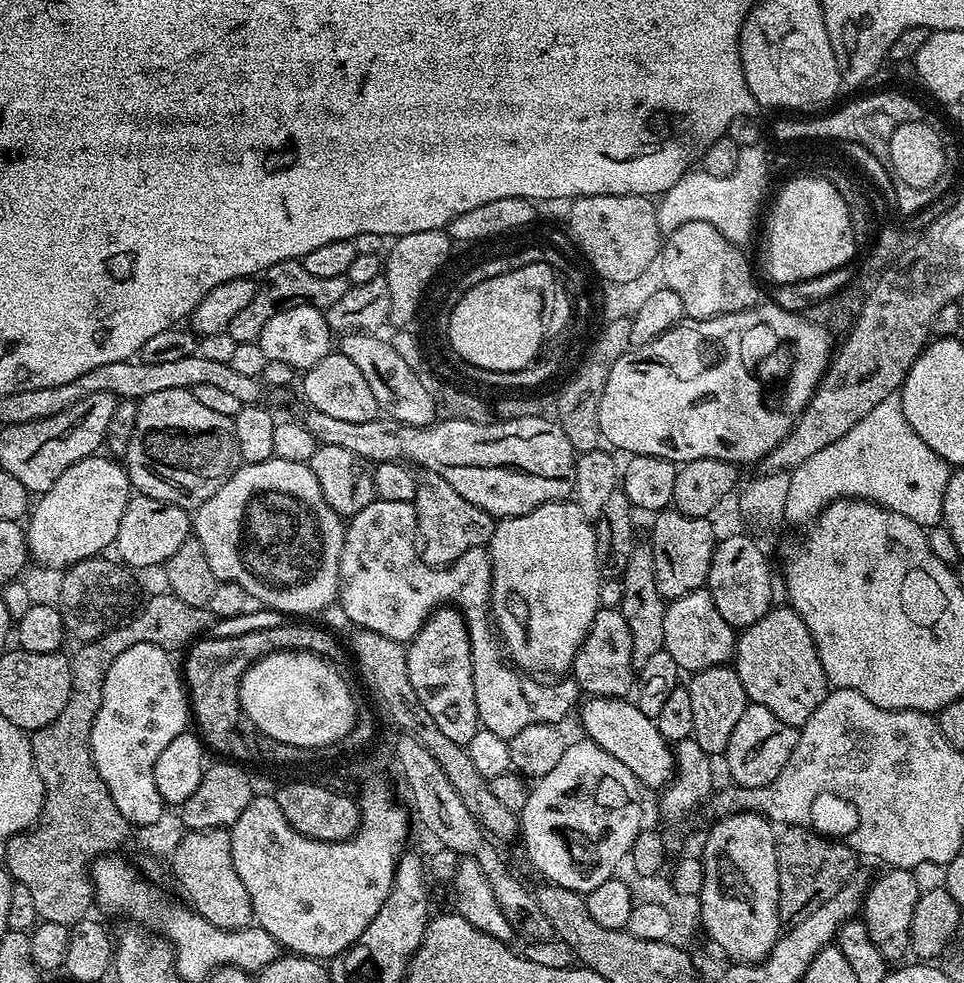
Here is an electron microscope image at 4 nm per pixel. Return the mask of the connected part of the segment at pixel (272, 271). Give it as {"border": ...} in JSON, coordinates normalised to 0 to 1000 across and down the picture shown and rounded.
{"border":[[[294,264],[272,278],[263,303],[259,303],[259,307],[239,327],[235,338],[239,344],[243,344],[245,350],[267,349],[272,340],[272,332],[276,332],[276,328],[284,323],[284,319],[305,311],[326,311],[337,315],[355,303],[361,297],[362,292],[360,281],[329,283],[327,279],[321,279],[317,276],[317,271],[311,264]]]}

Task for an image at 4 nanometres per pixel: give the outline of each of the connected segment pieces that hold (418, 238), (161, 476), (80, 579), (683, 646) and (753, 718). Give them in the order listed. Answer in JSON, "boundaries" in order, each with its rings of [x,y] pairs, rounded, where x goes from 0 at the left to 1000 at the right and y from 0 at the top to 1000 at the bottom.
{"boundaries":[[[[438,234],[434,238],[421,238],[410,241],[411,248],[401,253],[400,268],[396,273],[396,280],[404,287],[405,293],[405,317],[401,329],[411,332],[423,332],[427,325],[433,325],[430,316],[432,302],[440,288],[453,284],[457,280],[456,272],[466,268],[465,259],[469,256],[471,245],[464,235]]],[[[194,395],[167,397],[147,404],[142,412],[143,425],[139,429],[139,442],[131,461],[131,479],[134,493],[144,504],[164,507],[186,517],[202,519],[226,498],[241,483],[243,474],[250,471],[247,450],[243,446],[240,423],[231,423],[210,413],[205,405]]],[[[103,565],[95,566],[92,570],[83,570],[65,583],[60,617],[66,630],[67,644],[74,650],[76,647],[79,653],[101,651],[126,634],[142,617],[143,598],[139,593],[138,583],[126,573],[118,574],[108,569],[107,565]]],[[[733,597],[720,600],[707,608],[696,611],[689,621],[689,661],[705,682],[717,686],[755,675],[763,661],[765,644],[755,636],[753,629],[745,625],[741,608],[737,608]]],[[[777,715],[774,722],[770,722],[770,730],[761,738],[761,744],[757,747],[757,755],[750,765],[750,772],[755,772],[755,785],[759,788],[758,797],[769,802],[789,802],[807,787],[820,775],[820,767],[824,767],[827,742],[821,741],[807,726],[799,726],[795,718]]]]}

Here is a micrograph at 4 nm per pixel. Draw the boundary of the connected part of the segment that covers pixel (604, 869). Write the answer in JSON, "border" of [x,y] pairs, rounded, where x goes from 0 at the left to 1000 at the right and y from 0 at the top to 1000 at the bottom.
{"border":[[[609,751],[590,756],[579,779],[555,795],[546,820],[537,827],[539,850],[549,877],[568,894],[565,896],[570,900],[603,909],[615,907],[624,897],[636,894],[638,887],[635,886],[652,874],[658,852],[666,844],[664,806],[664,795],[637,771],[637,767],[631,767],[624,759]]]}

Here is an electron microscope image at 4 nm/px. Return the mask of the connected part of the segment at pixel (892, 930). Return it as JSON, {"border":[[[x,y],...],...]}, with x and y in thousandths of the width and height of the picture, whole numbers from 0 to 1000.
{"border":[[[940,883],[917,885],[913,892],[899,900],[894,921],[894,935],[907,962],[917,972],[918,977],[937,978],[943,972],[946,962],[946,939],[948,938],[948,922],[952,922],[952,914],[956,900],[949,895],[947,888]]]}

